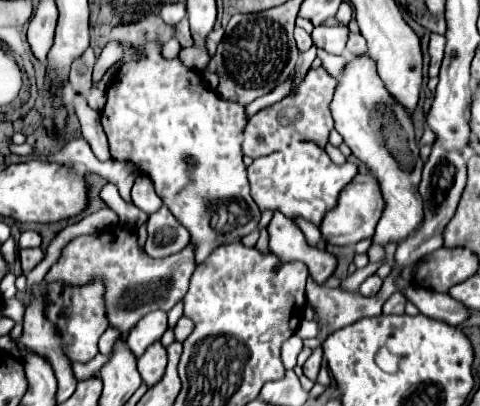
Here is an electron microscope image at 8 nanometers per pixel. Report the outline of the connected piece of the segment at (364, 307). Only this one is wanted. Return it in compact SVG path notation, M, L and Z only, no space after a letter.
M393 270L385 282L383 282L383 288L379 290L379 294L371 296L371 298L365 298L361 296L359 292L347 292L347 290L341 290L341 288L325 288L325 286L317 286L313 284L313 280L309 278L307 280L307 290L305 290L305 298L309 302L309 306L315 308L315 314L317 314L317 324L319 324L319 340L323 342L329 332L335 332L343 326L349 326L353 324L355 320L359 318L365 318L365 316L375 316L375 314L381 314L381 308L383 308L383 302L397 290L395 288L395 278L399 276L399 270Z

